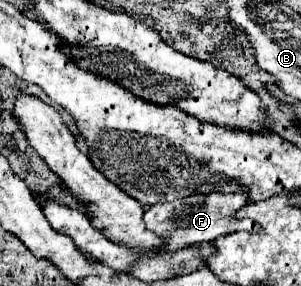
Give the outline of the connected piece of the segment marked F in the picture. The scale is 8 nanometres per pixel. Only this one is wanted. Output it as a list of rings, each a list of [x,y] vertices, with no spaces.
[[[234,192],[234,194],[192,194],[192,196],[186,196],[186,198],[180,198],[180,200],[174,200],[174,202],[162,202],[162,204],[156,204],[156,206],[150,206],[150,210],[144,212],[144,222],[146,222],[146,228],[152,230],[156,236],[162,238],[164,242],[164,248],[160,250],[166,250],[166,252],[174,252],[178,248],[184,248],[184,246],[192,246],[194,242],[214,242],[218,236],[226,236],[226,234],[232,234],[232,232],[238,232],[238,230],[247,230],[248,232],[257,232],[258,224],[248,218],[244,220],[236,220],[234,214],[248,202],[248,196],[246,192]]]

